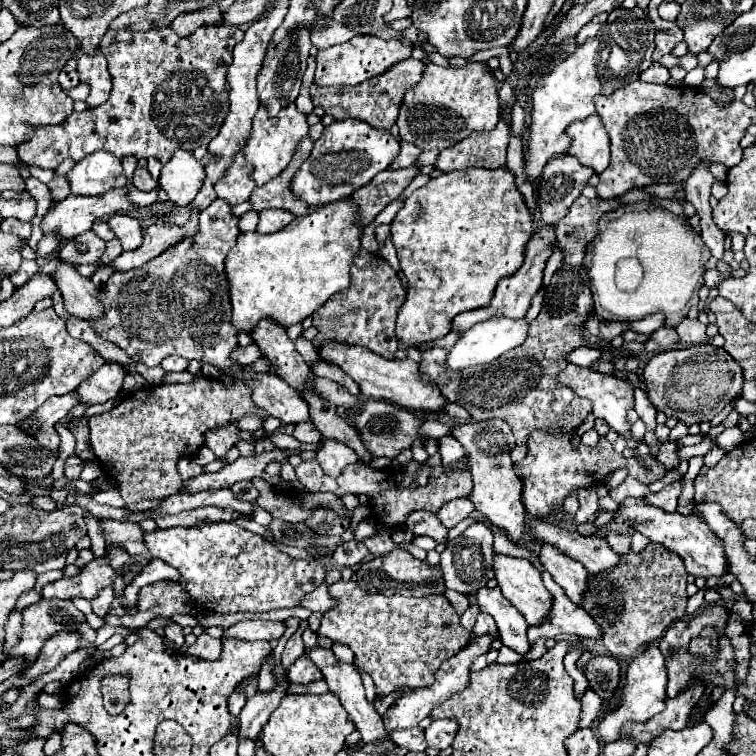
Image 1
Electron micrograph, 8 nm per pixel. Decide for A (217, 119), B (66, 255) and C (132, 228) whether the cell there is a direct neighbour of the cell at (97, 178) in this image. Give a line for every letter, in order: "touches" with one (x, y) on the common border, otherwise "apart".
A: touches (102, 150)
B: apart
C: apart

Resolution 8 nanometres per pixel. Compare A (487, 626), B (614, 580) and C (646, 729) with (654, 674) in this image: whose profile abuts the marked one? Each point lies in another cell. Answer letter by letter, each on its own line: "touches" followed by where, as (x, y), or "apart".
A: apart
B: touches (642, 650)
C: touches (642, 722)

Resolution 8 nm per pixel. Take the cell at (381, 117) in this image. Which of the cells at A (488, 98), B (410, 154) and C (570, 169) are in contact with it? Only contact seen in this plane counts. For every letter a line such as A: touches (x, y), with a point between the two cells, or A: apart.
A: touches (406, 92)
B: apart
C: apart

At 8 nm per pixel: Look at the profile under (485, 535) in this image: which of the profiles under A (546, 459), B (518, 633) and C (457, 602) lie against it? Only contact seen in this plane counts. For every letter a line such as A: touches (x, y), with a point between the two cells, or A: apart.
A: apart
B: touches (477, 589)
C: touches (457, 591)

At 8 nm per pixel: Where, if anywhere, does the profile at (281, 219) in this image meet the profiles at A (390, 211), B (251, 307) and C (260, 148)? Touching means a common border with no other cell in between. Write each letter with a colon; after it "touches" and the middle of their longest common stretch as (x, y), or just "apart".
A: apart
B: touches (275, 231)
C: apart

